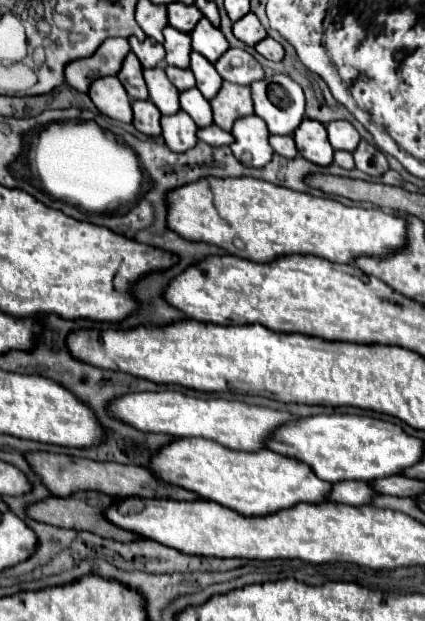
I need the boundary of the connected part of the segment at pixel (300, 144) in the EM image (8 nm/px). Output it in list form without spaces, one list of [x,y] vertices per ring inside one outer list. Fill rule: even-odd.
[[[308,117],[302,119],[298,129],[294,131],[294,141],[300,151],[300,155],[316,165],[330,165],[334,149],[328,141],[326,127],[320,121],[312,121]]]

